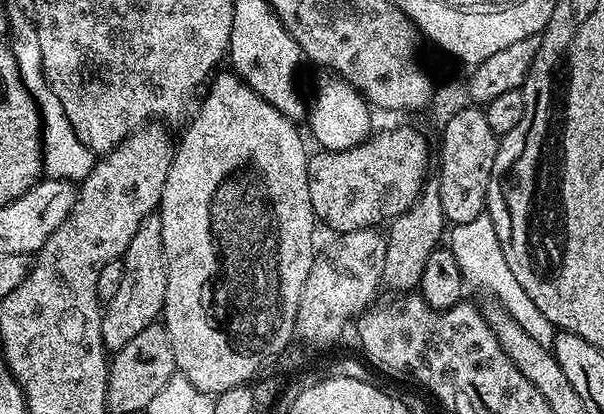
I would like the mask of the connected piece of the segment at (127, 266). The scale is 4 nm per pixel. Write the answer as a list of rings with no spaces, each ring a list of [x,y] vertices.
[[[157,213],[140,221],[140,229],[136,229],[136,237],[132,237],[132,245],[128,245],[126,254],[121,258],[124,265],[124,278],[116,297],[105,304],[102,313],[102,336],[107,352],[113,353],[124,349],[136,333],[148,329],[162,314],[164,305],[164,289],[168,289],[168,273],[164,257],[164,241],[162,240],[162,221]]]

